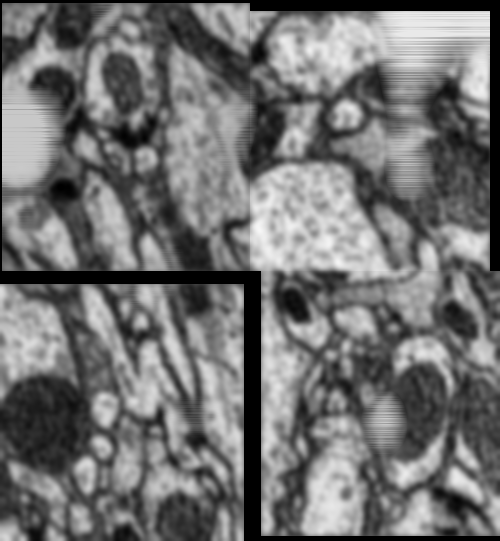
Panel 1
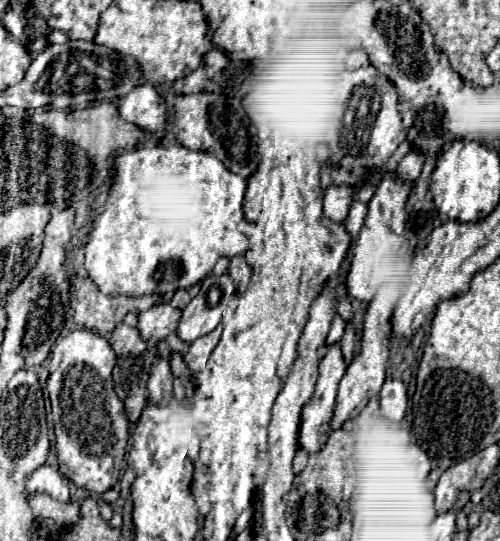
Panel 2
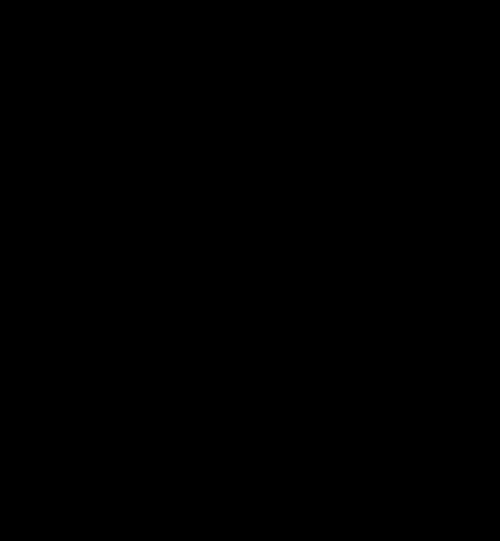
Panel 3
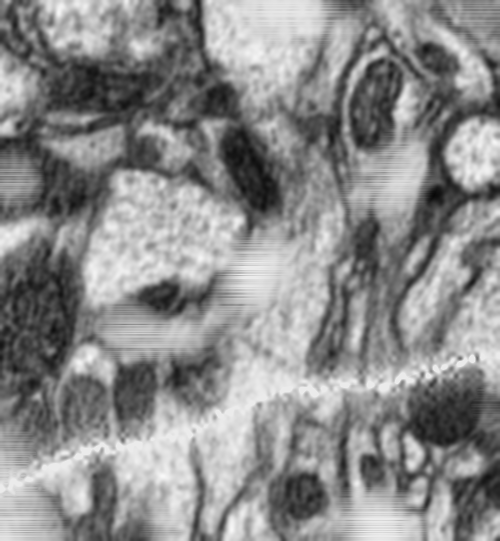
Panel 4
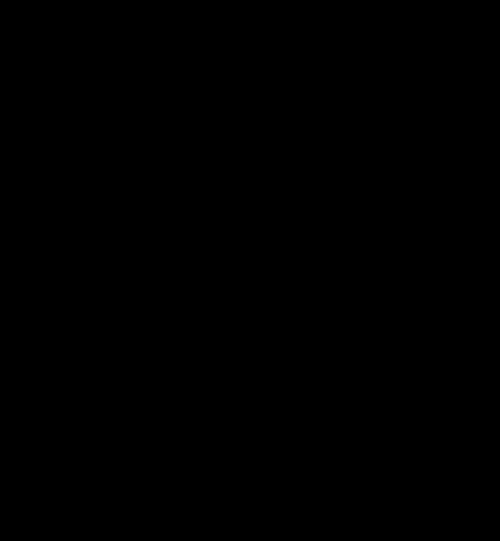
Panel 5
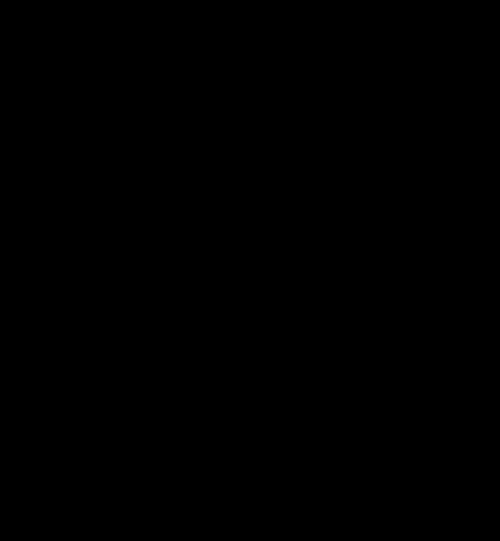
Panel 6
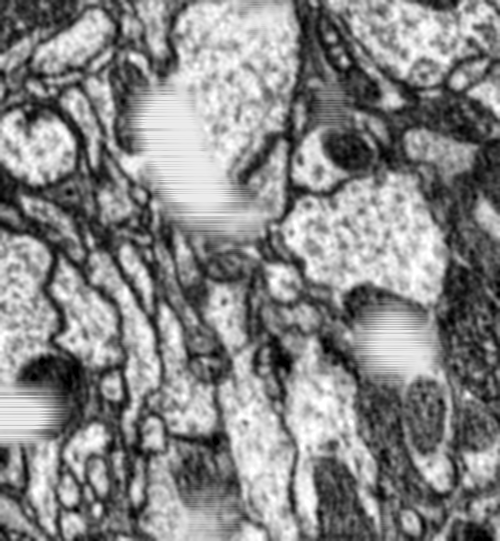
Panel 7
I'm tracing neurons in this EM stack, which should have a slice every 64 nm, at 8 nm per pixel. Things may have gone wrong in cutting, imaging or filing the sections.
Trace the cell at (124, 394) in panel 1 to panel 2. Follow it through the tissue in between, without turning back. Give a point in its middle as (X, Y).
(364, 376)

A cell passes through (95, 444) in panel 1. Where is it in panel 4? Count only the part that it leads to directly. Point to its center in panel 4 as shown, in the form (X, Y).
(388, 445)

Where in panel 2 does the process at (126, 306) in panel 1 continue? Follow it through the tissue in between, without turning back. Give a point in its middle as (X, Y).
(343, 309)

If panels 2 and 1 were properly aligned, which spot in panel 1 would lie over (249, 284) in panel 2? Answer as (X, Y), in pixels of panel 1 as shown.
(233, 252)

